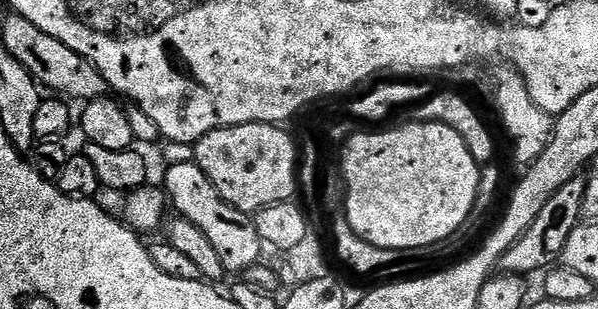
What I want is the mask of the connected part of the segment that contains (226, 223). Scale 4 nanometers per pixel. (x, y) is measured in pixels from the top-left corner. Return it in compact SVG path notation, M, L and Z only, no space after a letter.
M170 162L170 167L165 171L165 183L163 190L168 202L177 210L176 214L180 218L191 221L195 229L200 229L207 236L207 241L211 241L215 253L219 253L219 261L223 261L223 269L226 273L243 273L251 269L256 263L262 262L263 244L257 224L246 212L235 209L223 197L219 197L219 189L211 185L211 177L199 169L199 165L194 162L176 163Z

